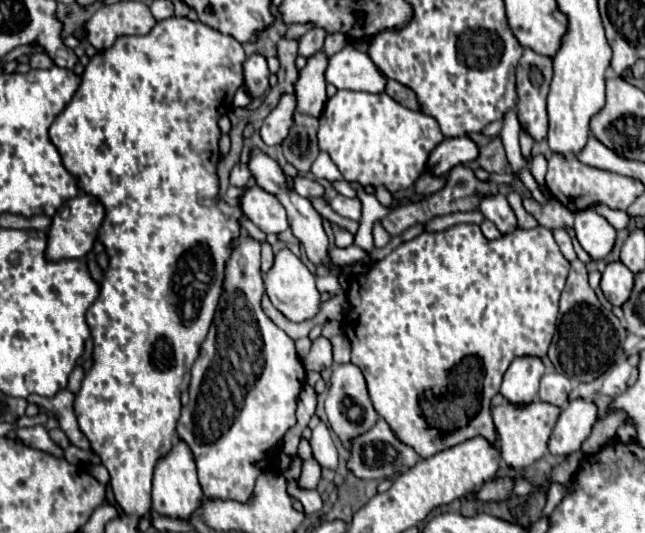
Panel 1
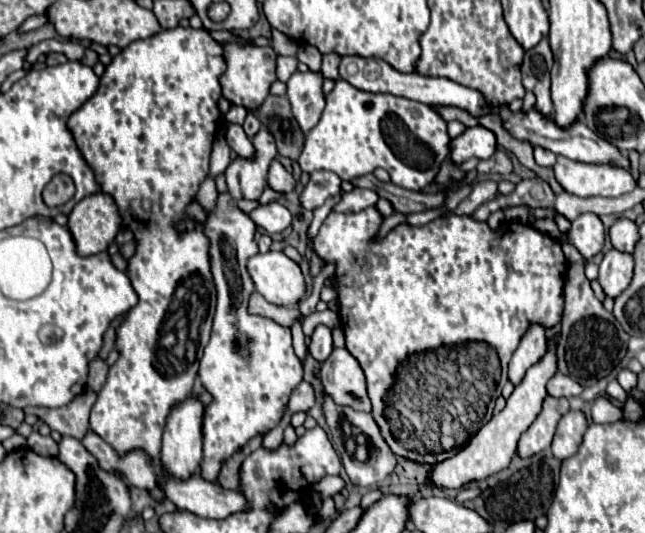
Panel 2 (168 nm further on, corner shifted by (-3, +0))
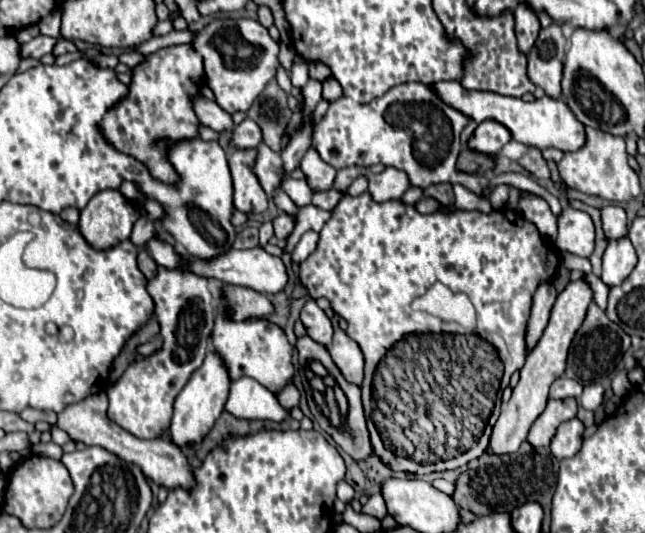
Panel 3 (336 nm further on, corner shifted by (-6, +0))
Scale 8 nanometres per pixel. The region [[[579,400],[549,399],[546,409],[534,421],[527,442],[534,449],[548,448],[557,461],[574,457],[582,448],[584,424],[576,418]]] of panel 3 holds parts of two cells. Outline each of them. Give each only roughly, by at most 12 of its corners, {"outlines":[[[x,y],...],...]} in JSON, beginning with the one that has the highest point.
{"outlines":[[[549,399],[527,442],[548,448],[561,422],[577,415],[579,400]],[[561,422],[548,447],[557,461],[582,448],[584,424]]]}

